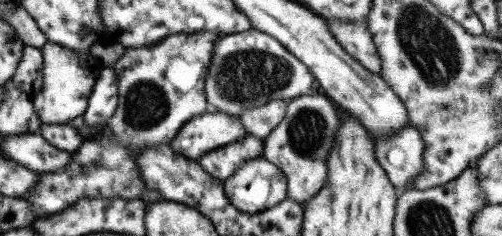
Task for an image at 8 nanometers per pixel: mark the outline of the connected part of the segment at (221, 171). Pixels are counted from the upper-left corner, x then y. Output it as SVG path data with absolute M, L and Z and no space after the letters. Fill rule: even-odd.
M246 134L242 141L226 145L224 149L216 149L208 155L200 157L198 163L215 179L228 180L243 164L263 157L265 143L262 138Z

